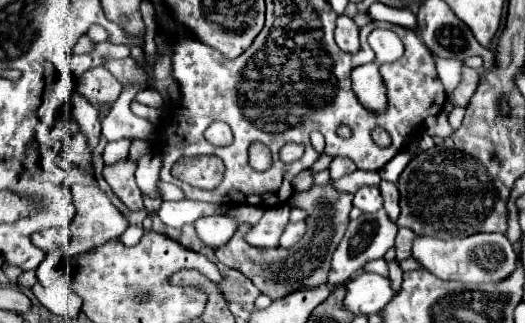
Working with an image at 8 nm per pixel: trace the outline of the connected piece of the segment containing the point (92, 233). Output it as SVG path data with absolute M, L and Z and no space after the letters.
M76 184L76 186L72 186L72 196L74 196L74 206L76 206L76 218L70 224L72 240L66 250L70 256L76 256L78 252L86 252L90 248L98 248L98 246L106 244L108 240L118 238L130 226L130 222L114 208L114 204L106 196L106 192L100 190L98 186L78 186Z

